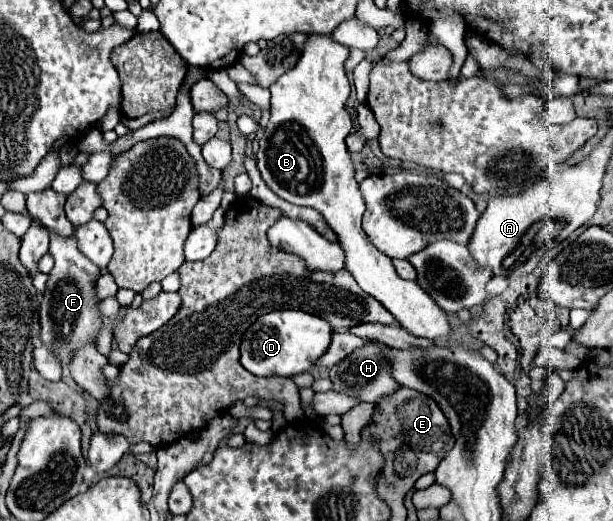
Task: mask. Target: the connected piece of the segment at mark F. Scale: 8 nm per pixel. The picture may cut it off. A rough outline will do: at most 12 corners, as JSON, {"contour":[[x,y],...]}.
{"contour":[[50,234],[56,260],[40,308],[42,342],[68,364],[94,342],[100,270],[76,236]]}

